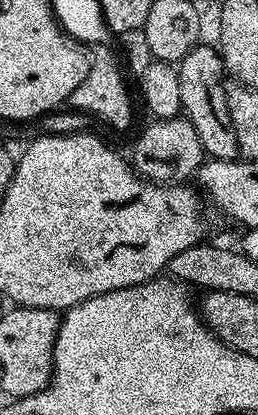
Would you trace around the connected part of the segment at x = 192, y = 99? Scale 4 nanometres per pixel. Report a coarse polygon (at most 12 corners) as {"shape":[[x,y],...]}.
{"shape":[[222,54],[177,65],[185,119],[211,160],[239,159]]}

